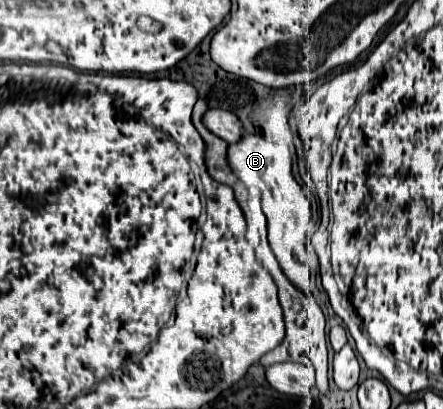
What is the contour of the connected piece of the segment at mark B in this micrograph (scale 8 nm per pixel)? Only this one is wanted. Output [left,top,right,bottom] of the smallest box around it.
[228,134,312,296]

